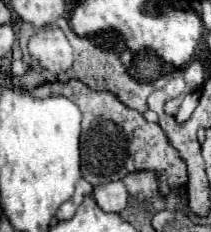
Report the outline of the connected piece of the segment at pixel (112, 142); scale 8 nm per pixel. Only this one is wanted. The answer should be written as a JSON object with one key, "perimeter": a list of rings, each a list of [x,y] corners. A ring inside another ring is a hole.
{"perimeter":[[[71,79],[67,83],[45,83],[31,91],[33,97],[63,95],[79,107],[83,113],[81,129],[81,173],[91,185],[103,185],[117,181],[133,171],[153,171],[159,177],[159,193],[165,197],[179,187],[187,187],[187,167],[179,151],[169,143],[167,135],[157,123],[143,119],[139,111],[127,109],[113,93],[93,91],[85,83]]]}

